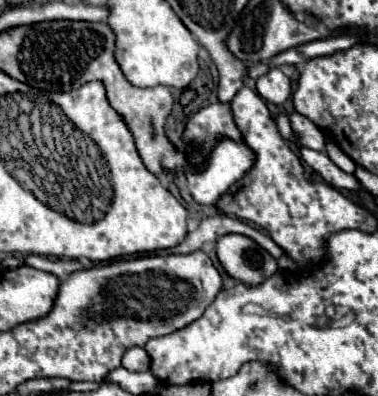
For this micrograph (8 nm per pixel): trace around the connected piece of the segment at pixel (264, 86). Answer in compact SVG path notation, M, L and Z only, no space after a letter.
M274 67L266 75L262 75L256 81L256 89L258 89L258 95L262 99L266 99L268 103L284 103L292 93L290 79L278 67Z

